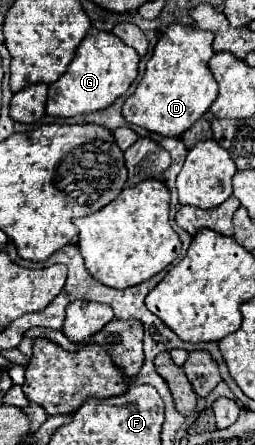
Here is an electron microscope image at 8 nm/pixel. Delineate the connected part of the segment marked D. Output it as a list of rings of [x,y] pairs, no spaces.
[[[171,24],[157,42],[135,94],[123,104],[125,120],[161,136],[177,138],[187,132],[209,110],[219,94],[219,86],[207,66],[209,58],[215,54],[211,44],[213,32]]]

